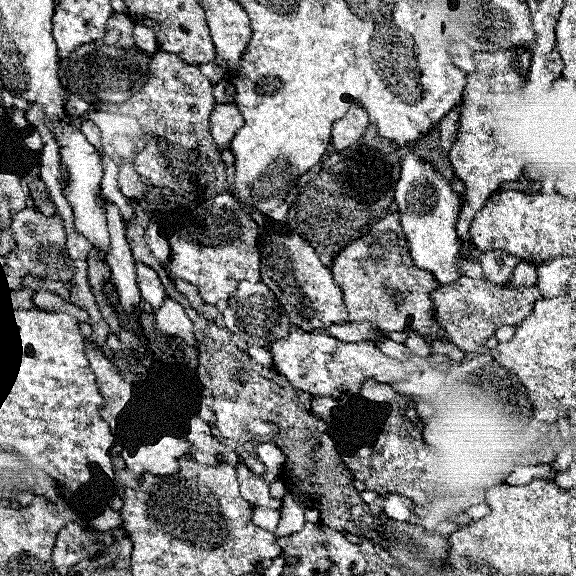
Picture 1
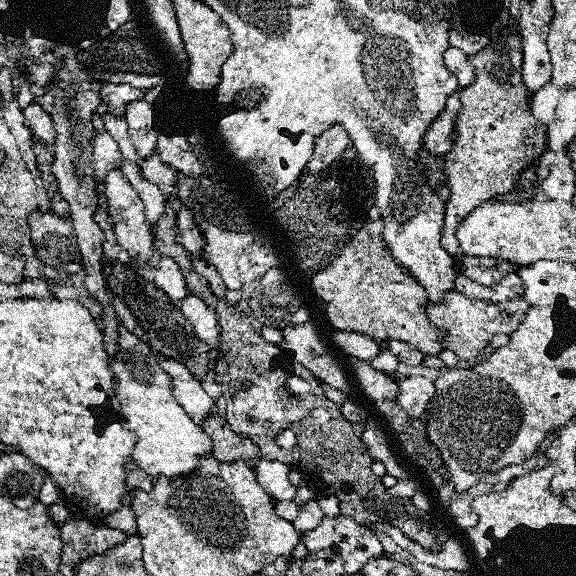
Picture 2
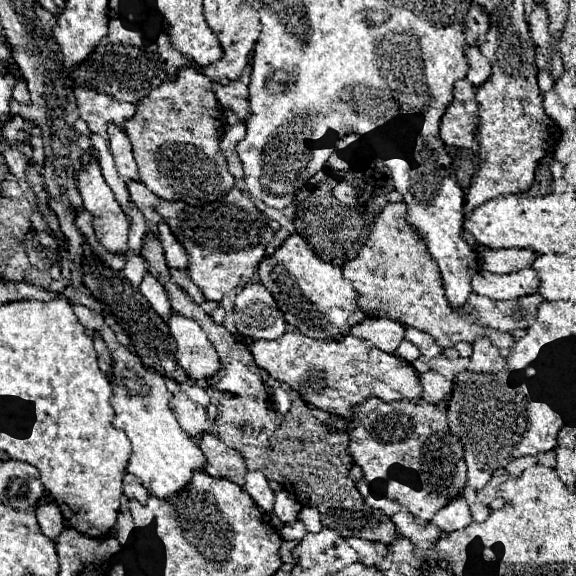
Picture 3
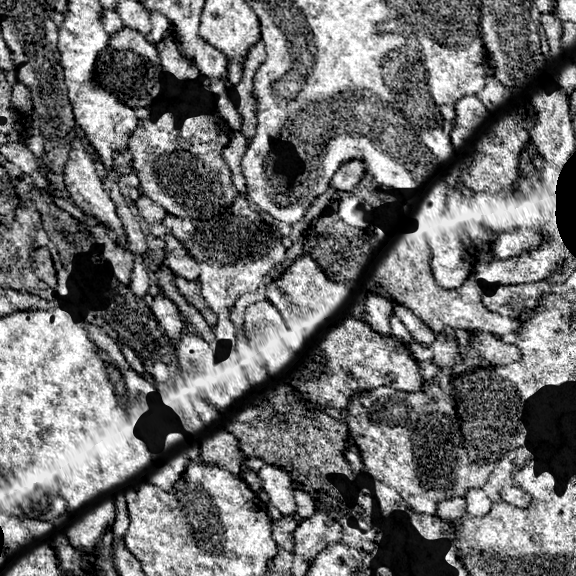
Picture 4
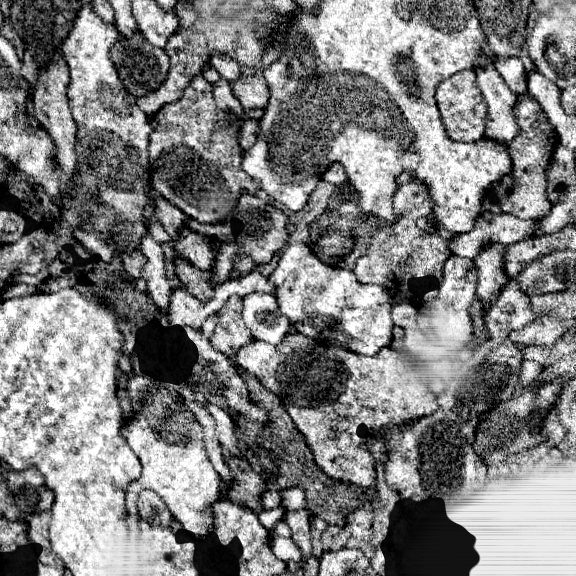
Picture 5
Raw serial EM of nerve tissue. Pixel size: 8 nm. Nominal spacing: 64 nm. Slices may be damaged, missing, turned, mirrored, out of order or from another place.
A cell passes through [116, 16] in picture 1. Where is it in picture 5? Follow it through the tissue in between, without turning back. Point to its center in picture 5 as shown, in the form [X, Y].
[142, 68]

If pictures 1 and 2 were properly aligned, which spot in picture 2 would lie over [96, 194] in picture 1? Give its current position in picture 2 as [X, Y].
[113, 183]

